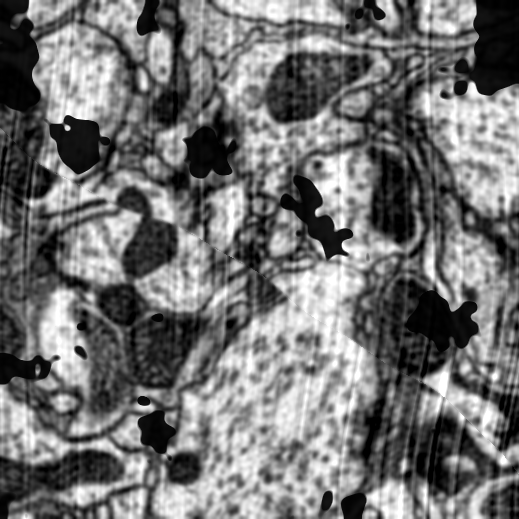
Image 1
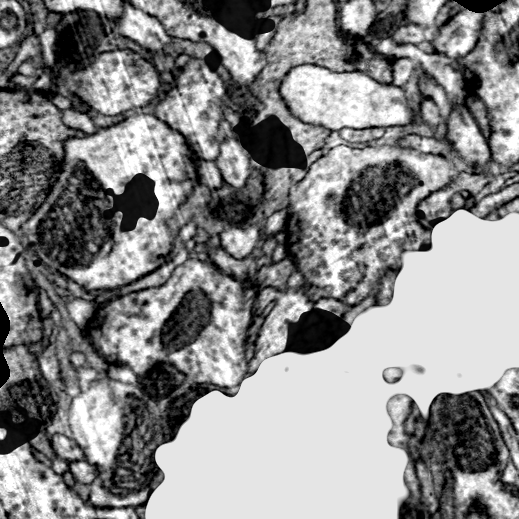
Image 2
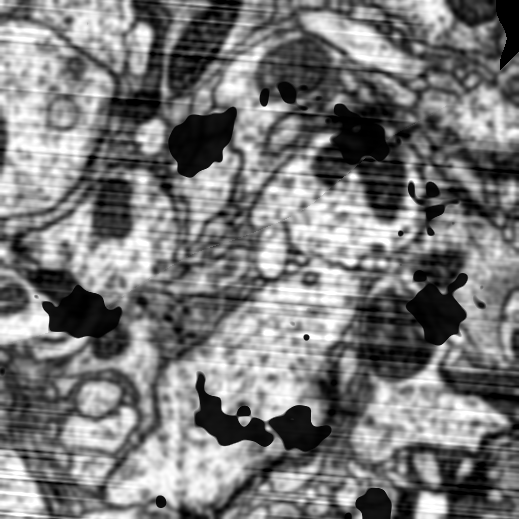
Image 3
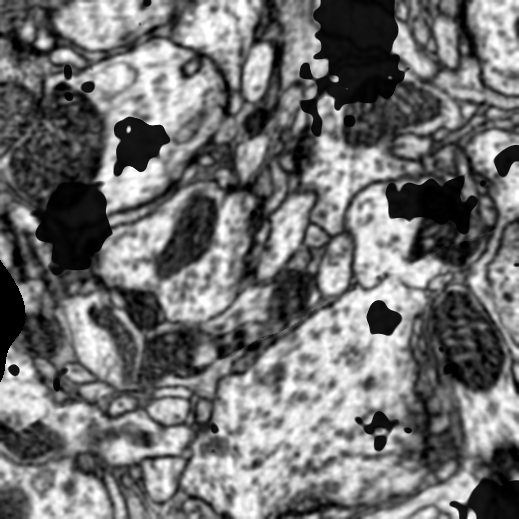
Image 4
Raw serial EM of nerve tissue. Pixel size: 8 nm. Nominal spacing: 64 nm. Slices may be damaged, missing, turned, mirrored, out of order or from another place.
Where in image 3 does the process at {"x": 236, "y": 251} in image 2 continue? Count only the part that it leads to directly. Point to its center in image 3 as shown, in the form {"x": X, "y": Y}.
{"x": 149, "y": 139}

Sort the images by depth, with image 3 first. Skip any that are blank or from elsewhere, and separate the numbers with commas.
3, 4, 1, 2

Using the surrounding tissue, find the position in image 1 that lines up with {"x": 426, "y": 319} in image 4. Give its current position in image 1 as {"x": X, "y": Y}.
{"x": 374, "y": 308}

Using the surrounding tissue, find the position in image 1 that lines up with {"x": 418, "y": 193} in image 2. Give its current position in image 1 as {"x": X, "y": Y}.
{"x": 344, "y": 85}

